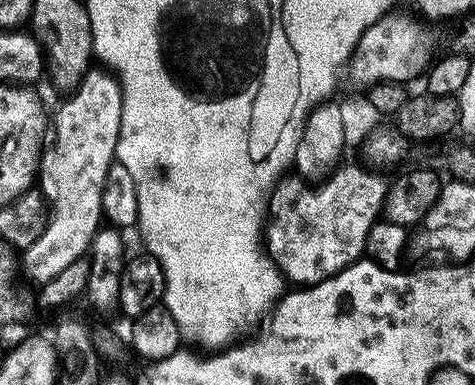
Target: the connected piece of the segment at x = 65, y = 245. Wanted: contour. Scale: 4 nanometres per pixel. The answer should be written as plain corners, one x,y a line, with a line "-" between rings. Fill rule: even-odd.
92,68
80,80
79,85
70,91
67,103
53,114
53,137
43,151
43,159
39,162
37,186
48,207
47,227
41,236
21,254
21,270
28,274
36,284
44,284
68,268
78,258
90,251
91,241
101,228
99,221
104,221
103,189
105,176
111,163
116,161
115,149
119,143
119,133
123,120
123,87
120,80
110,69

